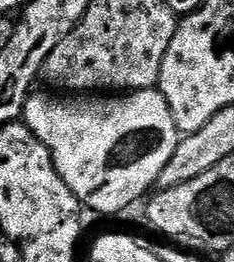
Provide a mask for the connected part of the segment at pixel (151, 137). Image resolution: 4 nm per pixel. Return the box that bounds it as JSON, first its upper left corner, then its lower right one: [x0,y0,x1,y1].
[24,88,180,213]

